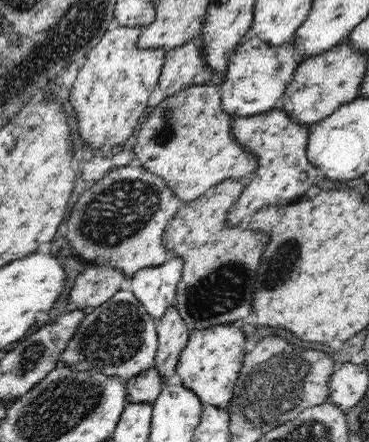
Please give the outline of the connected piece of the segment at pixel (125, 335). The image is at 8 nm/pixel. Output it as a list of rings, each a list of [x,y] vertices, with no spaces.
[[[121,290],[109,301],[88,310],[77,333],[69,341],[62,357],[62,363],[71,364],[77,370],[97,368],[105,374],[121,376],[127,381],[155,366],[155,355],[159,349],[157,319],[153,318],[141,300],[132,291]]]

